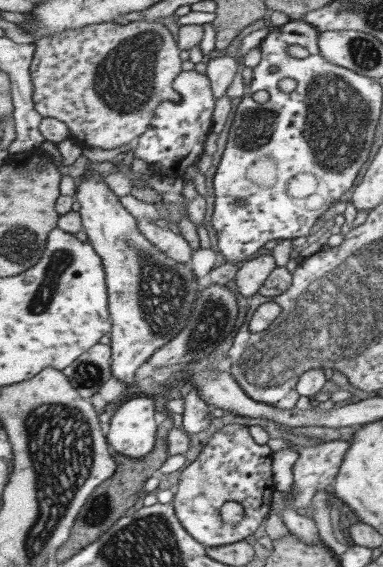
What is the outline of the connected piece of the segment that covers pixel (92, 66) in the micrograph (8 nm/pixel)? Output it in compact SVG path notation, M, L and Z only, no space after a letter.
M156 20L151 22L131 21L125 25L116 25L114 22L103 22L94 25L82 26L78 29L62 30L53 33L51 36L39 37L34 43L35 50L30 65L28 66L28 76L32 84L32 103L37 114L43 118L51 117L63 122L68 130L68 136L74 142L78 142L82 147L101 148L101 150L111 150L111 148L119 148L129 144L131 140L136 140L139 135L147 128L151 117L153 116L155 107L161 102L173 99L172 82L174 78L181 72L181 60L179 59L179 48L171 34L167 29L157 23Z

